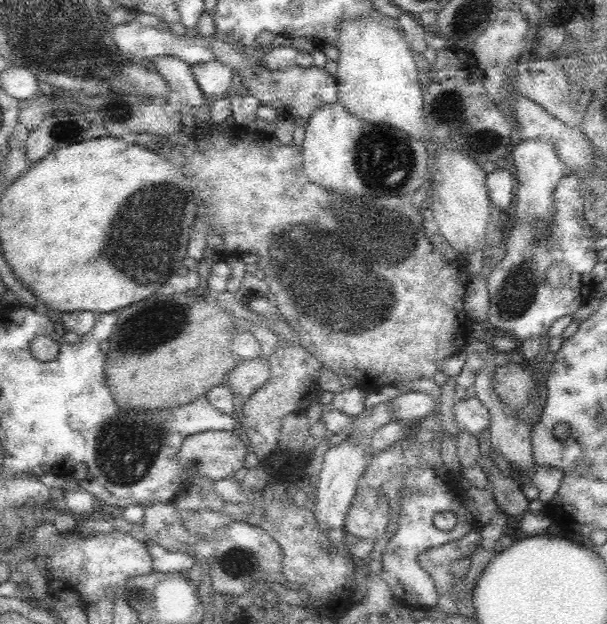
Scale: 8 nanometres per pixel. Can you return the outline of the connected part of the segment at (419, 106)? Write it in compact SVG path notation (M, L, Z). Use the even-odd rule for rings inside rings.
M355 18L344 21L339 28L339 50L336 82L338 102L343 104L349 113L363 120L363 122L375 123L375 125L387 125L403 129L415 139L427 137L433 139L433 125L427 123L424 109L424 87L419 81L418 66L413 51L407 40L403 38L401 30L385 26L381 20L373 18Z

